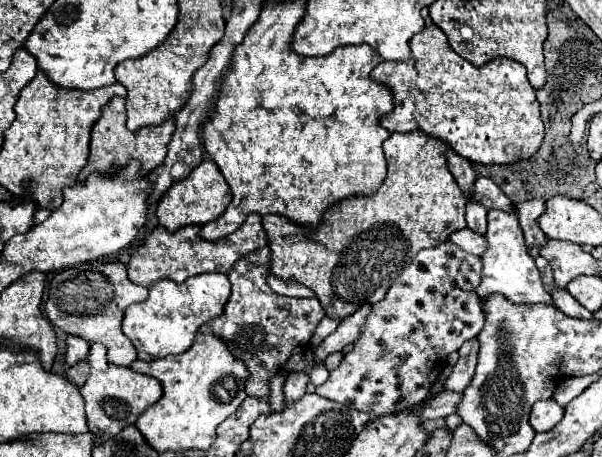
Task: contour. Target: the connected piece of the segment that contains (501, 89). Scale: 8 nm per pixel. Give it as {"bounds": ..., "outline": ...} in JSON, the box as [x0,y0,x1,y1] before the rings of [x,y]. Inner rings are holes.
{"bounds":[372,24,544,164],"outline":[[[428,24],[422,32],[410,40],[412,58],[406,62],[380,62],[372,70],[372,80],[388,86],[394,96],[394,110],[382,116],[380,124],[390,132],[414,132],[422,130],[434,138],[446,142],[456,154],[468,158],[474,164],[514,164],[528,160],[540,148],[544,138],[544,124],[540,120],[540,106],[526,78],[526,68],[510,58],[494,58],[484,66],[474,66],[458,56],[444,32]]]}

